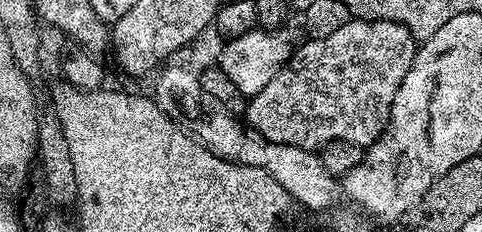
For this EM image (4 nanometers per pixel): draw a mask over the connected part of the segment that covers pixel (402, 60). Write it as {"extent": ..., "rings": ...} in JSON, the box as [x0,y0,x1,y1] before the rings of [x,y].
{"extent":[245,18,417,151],"rings":[[[352,18],[351,22],[341,25],[341,29],[329,33],[329,37],[308,38],[303,42],[296,46],[273,81],[269,81],[261,93],[246,100],[245,123],[269,142],[304,147],[307,151],[323,149],[335,141],[351,142],[364,149],[370,147],[387,125],[393,97],[397,97],[405,73],[409,73],[409,65],[413,65],[417,40],[400,23]]]}

